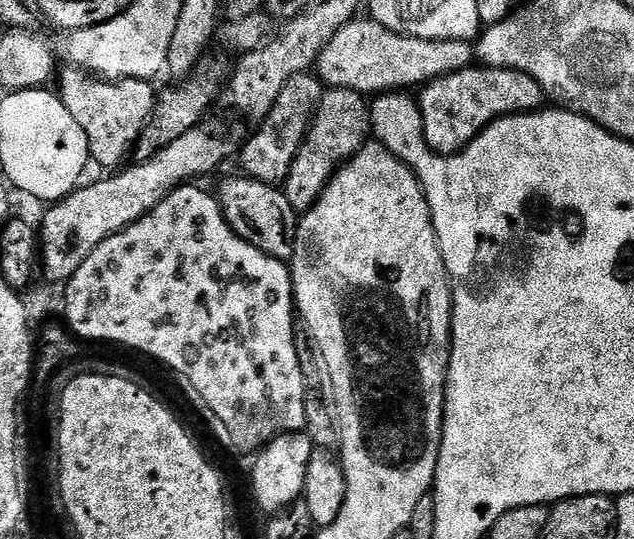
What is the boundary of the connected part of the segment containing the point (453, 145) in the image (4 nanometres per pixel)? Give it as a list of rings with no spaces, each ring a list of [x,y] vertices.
[[[474,65],[463,72],[437,78],[420,91],[419,105],[423,116],[423,132],[435,154],[459,154],[470,142],[498,118],[511,114],[531,114],[546,105],[547,99],[539,80],[527,72]]]

